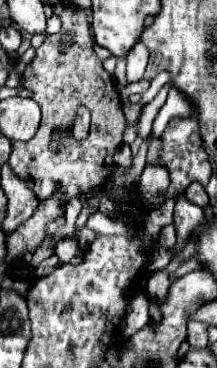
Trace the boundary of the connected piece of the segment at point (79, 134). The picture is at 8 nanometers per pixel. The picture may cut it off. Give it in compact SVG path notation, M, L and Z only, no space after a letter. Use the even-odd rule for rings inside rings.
M80 106L77 110L74 126L70 131L70 134L75 140L82 140L87 137L90 128L90 120L90 111L86 107Z

